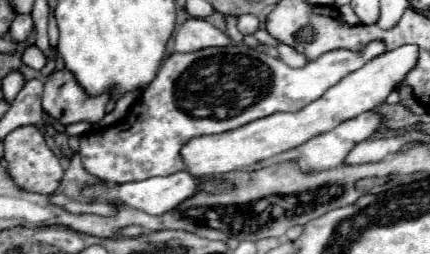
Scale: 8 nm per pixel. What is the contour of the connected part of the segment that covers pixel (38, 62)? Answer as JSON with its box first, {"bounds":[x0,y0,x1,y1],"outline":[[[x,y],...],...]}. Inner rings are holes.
{"bounds":[23,46,47,70],"outline":[[[29,46],[27,52],[23,54],[23,62],[35,70],[41,70],[47,64],[47,58],[43,56],[43,52],[37,46]]]}

